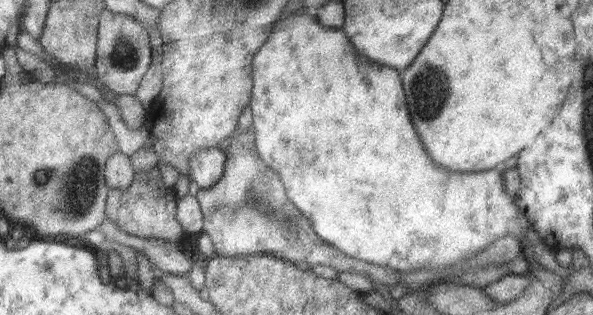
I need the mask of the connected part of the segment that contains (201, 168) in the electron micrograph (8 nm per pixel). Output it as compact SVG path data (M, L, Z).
M204 148L193 157L192 177L200 188L216 186L226 172L228 154L222 148Z

